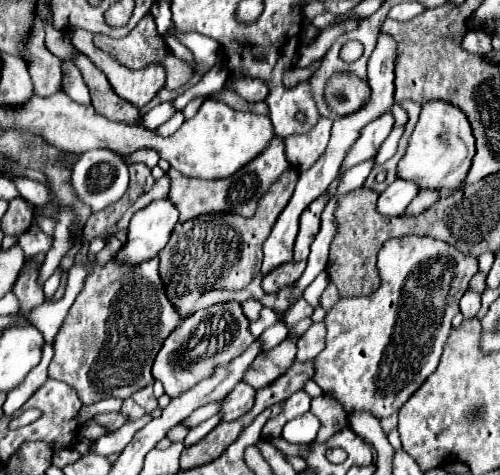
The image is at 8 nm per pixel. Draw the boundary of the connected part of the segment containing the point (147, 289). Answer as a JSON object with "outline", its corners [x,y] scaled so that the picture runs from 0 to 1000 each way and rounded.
{"outline":[[[314,541],[290,554],[278,554],[270,562],[258,562],[258,558],[238,562],[230,549],[218,549],[206,562],[186,562],[186,571],[170,583],[162,617],[154,621],[118,701],[106,714],[110,747],[98,768],[98,794],[146,815],[154,823],[154,836],[166,848],[194,848],[210,836],[254,840],[270,823],[310,806],[302,789],[302,768],[310,760],[310,747],[318,743],[338,701],[362,676],[358,659],[330,625],[314,554],[318,554]]]}

